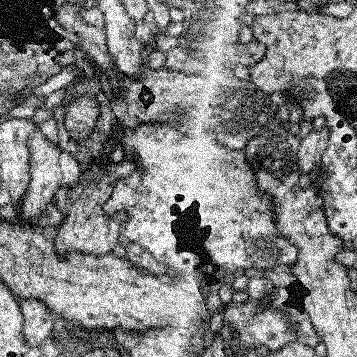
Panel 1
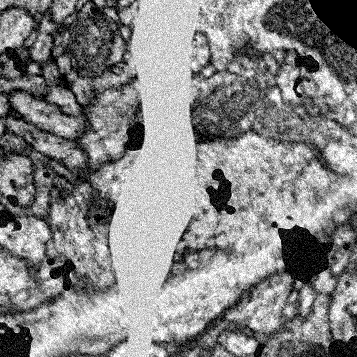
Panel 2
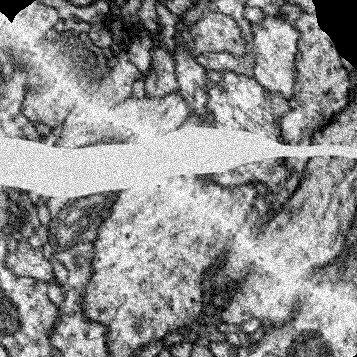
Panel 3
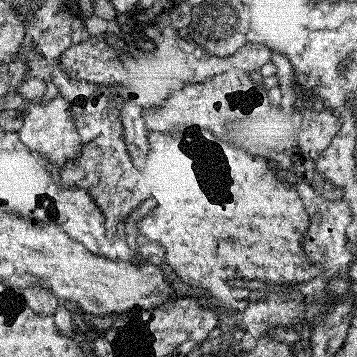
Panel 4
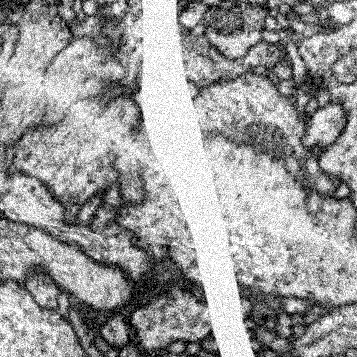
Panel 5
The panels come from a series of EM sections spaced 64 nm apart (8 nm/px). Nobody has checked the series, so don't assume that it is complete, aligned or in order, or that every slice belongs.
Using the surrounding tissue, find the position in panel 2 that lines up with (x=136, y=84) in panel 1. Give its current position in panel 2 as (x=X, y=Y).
(x=69, y=134)

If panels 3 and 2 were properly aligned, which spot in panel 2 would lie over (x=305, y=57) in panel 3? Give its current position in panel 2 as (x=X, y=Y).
(x=3, y=257)

